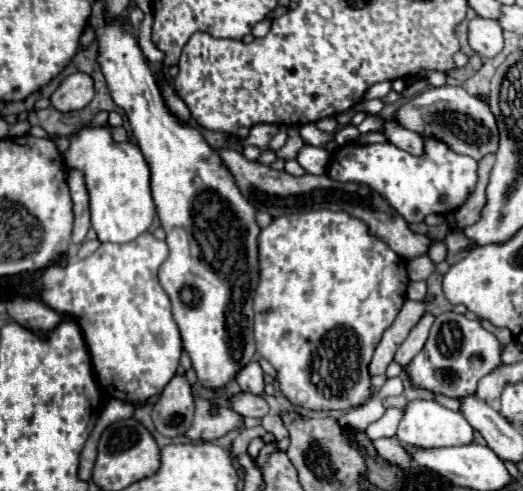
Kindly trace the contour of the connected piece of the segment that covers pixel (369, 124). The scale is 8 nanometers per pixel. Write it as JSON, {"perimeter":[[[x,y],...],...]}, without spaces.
{"perimeter":[[[366,116],[366,120],[358,126],[360,132],[374,132],[374,130],[382,130],[384,120],[380,116]]]}

